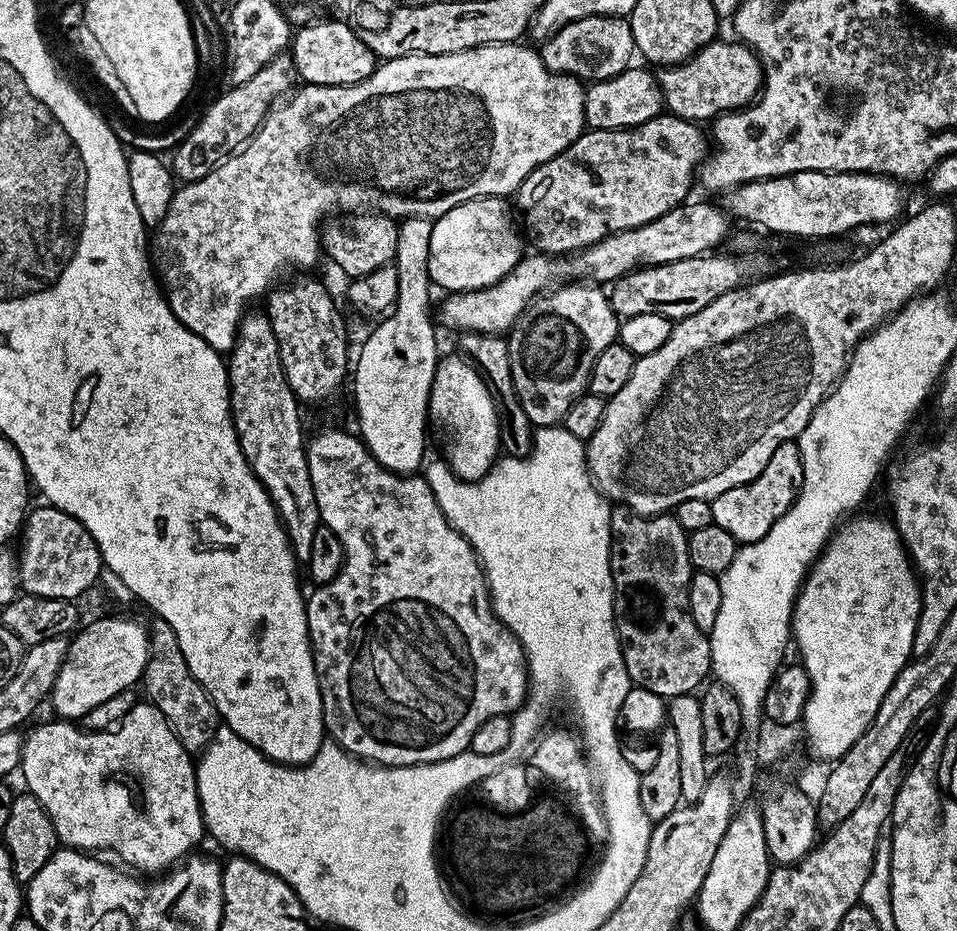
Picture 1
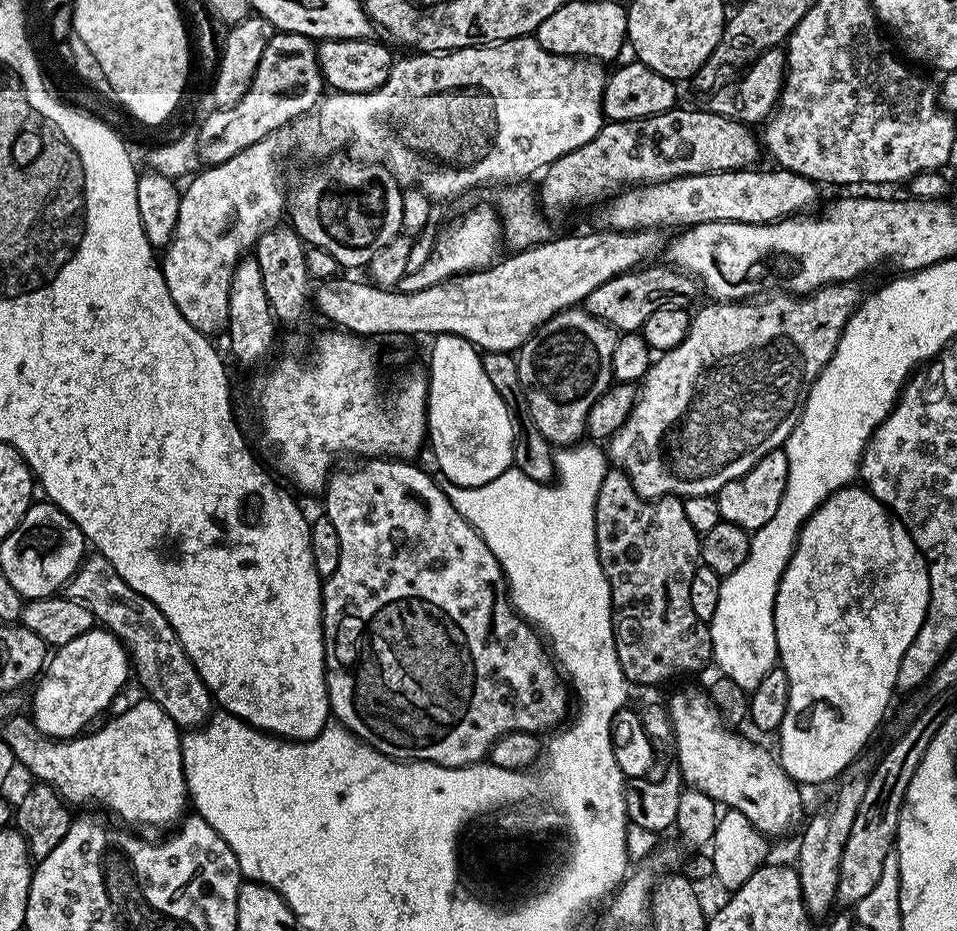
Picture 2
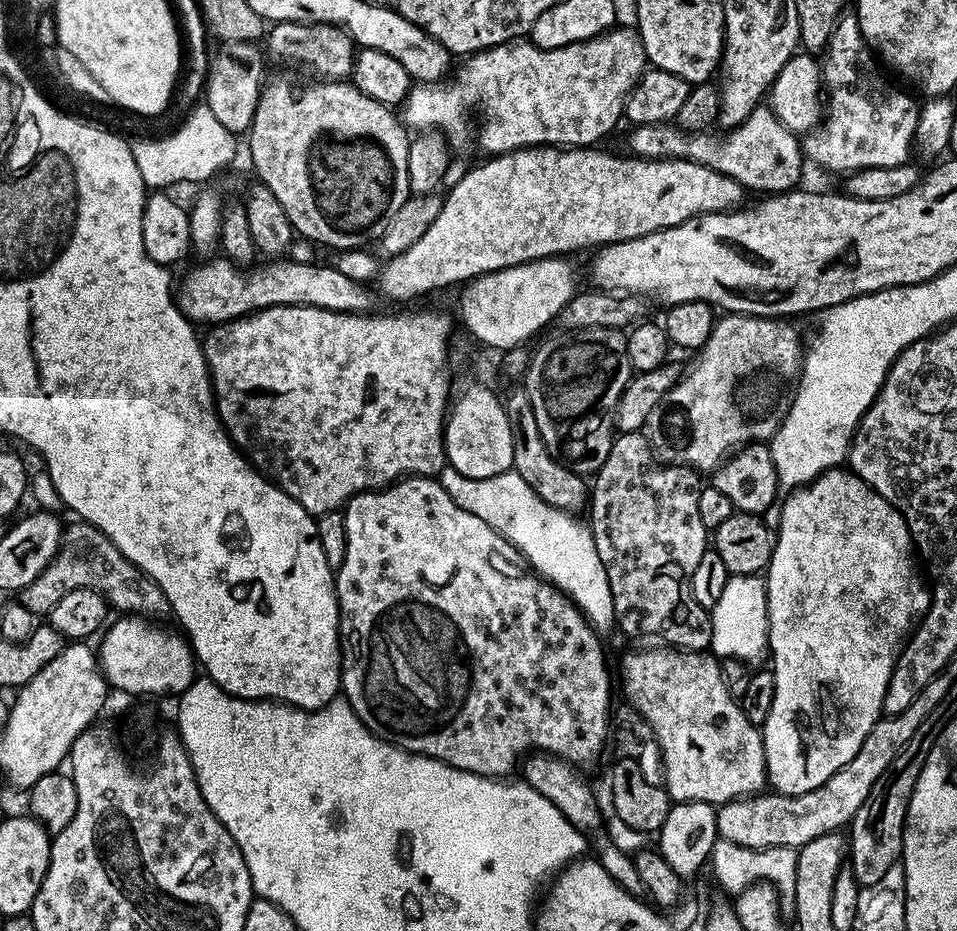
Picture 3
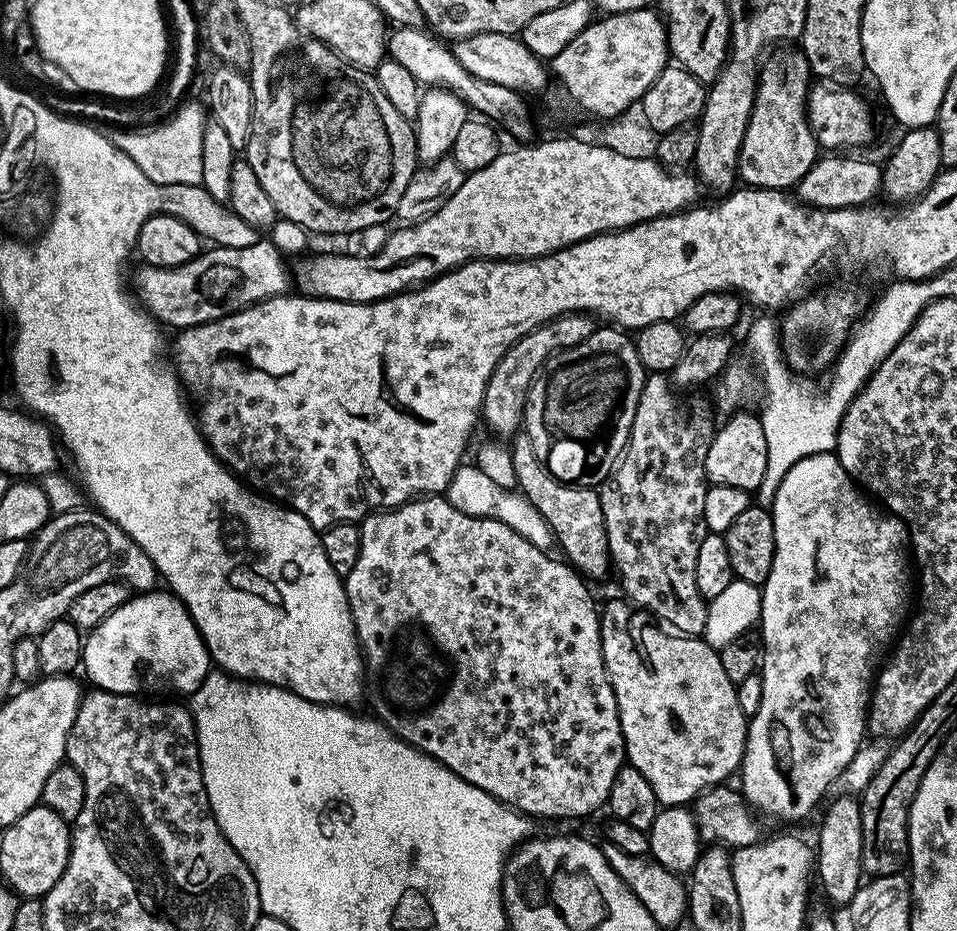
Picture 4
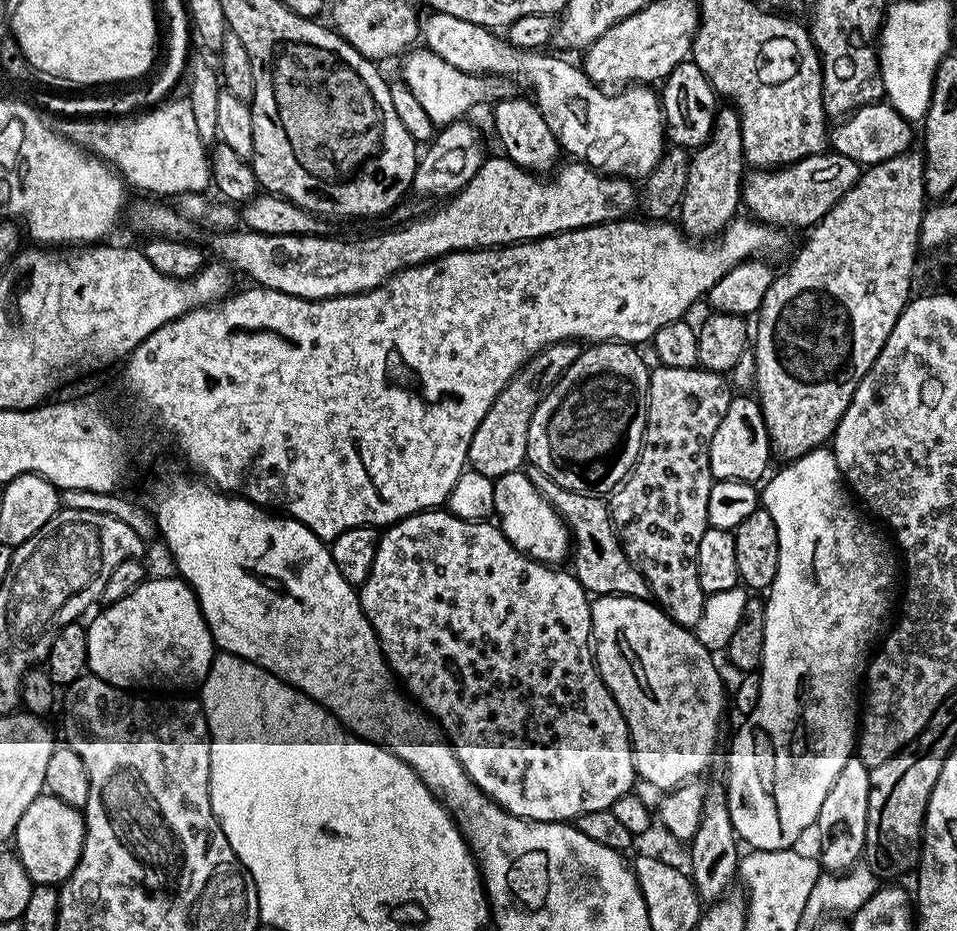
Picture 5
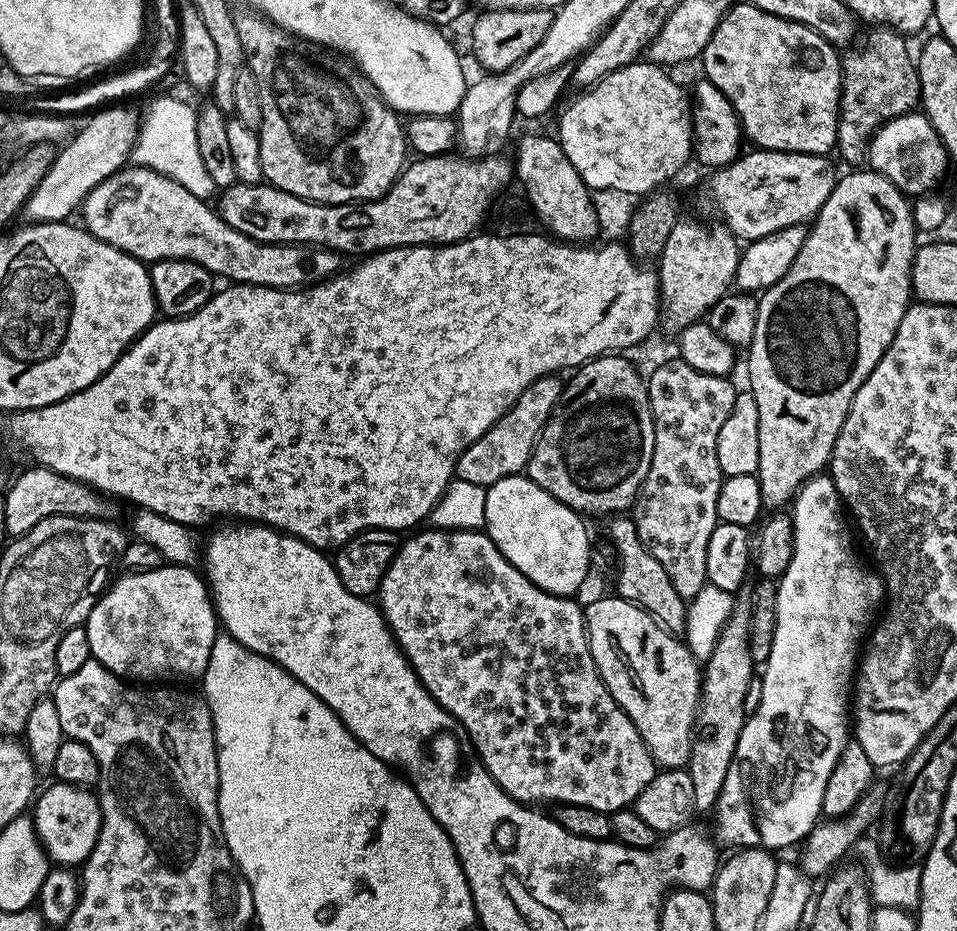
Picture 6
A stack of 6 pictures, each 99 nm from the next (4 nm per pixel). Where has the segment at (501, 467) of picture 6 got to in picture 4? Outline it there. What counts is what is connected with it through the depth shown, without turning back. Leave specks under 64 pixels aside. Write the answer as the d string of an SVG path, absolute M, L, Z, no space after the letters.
M567 312L564 316L554 318L518 338L506 354L494 366L494 374L490 374L490 382L486 382L486 394L484 395L484 406L482 409L482 420L488 423L488 428L493 432L493 437L505 436L511 438L521 431L524 422L524 407L528 405L528 391L536 381L545 364L566 348L576 348L598 327L595 315L587 312Z

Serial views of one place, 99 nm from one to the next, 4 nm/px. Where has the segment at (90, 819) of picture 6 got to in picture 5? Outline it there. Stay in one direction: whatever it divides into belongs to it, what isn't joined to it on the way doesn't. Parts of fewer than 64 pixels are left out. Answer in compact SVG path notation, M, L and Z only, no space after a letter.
M42 794L26 806L26 814L16 827L14 854L22 862L33 885L59 886L70 878L84 845L84 813L81 809L62 802L62 798Z

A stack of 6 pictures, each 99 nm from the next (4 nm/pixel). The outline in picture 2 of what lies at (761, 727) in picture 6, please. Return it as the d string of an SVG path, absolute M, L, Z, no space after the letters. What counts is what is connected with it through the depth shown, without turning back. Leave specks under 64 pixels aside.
M849 486L838 489L824 499L814 510L812 517L801 526L800 537L797 538L796 548L788 559L774 602L774 622L779 626L776 629L776 654L779 667L784 668L786 678L789 680L789 700L785 706L785 717L782 718L778 729L780 736L778 759L780 765L784 767L784 773L790 779L801 786L824 784L832 779L835 781L859 757L856 755L867 746L872 731L884 720L884 711L892 700L892 692L897 691L898 666L902 666L902 658L910 642L914 642L918 630L922 630L922 622L926 618L931 597L928 563L924 560L924 556L912 541L912 536L902 521L894 519L890 509L867 488Z

